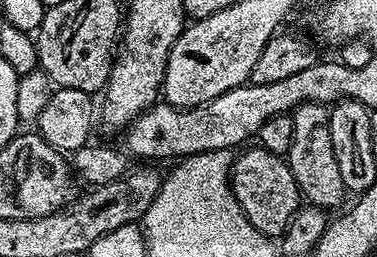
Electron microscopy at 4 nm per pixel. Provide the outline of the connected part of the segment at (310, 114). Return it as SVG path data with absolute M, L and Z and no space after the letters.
M302 104L290 113L293 122L293 142L285 154L287 165L293 170L293 178L299 187L299 195L308 205L332 210L345 197L341 182L341 170L333 154L333 138L329 138L331 113L326 104Z

